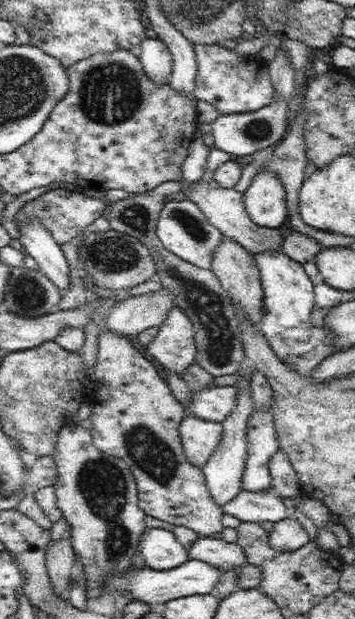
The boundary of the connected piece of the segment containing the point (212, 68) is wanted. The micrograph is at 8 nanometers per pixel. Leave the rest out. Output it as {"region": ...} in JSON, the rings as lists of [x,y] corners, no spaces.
{"region":[[[217,44],[194,46],[197,76],[193,95],[214,105],[220,114],[237,114],[258,111],[273,102],[273,83],[267,63],[260,57],[240,55]]]}

